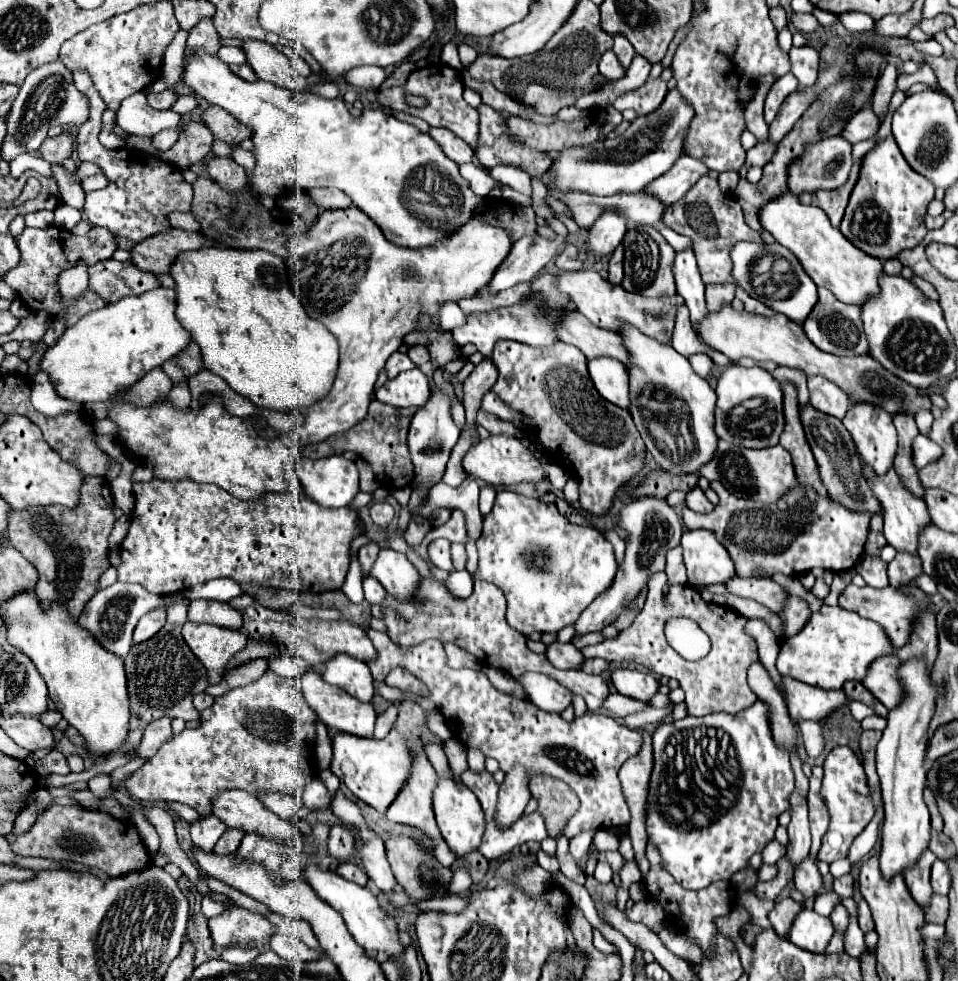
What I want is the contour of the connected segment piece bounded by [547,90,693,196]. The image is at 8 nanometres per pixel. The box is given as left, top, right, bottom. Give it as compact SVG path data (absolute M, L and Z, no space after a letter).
M669 90L661 110L649 118L635 118L627 130L625 140L603 140L591 146L569 146L553 160L547 188L557 194L585 192L595 196L613 196L619 192L639 192L645 184L665 174L669 166L683 154L683 134L693 118L691 106L687 106L677 90Z

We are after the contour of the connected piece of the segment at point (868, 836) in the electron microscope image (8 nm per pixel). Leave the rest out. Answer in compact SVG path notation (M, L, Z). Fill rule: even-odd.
M869 822L867 824L867 828L855 838L855 842L851 844L851 850L849 850L849 860L851 860L851 864L855 864L855 862L859 862L863 856L867 856L869 854L869 850L875 846L875 842L877 842L877 836L879 836L879 830L877 830L877 822Z

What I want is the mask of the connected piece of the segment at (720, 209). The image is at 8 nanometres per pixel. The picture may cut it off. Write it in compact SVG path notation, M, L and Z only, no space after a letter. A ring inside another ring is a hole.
M701 176L697 184L669 210L663 214L663 222L673 228L675 232L681 232L683 236L691 238L693 250L697 254L697 264L701 270L701 278L705 284L711 282L733 282L731 278L731 258L729 248L733 242L749 240L749 242L761 242L759 232L751 230L743 220L743 210L737 206L737 202L723 194L717 186L717 180L709 176Z

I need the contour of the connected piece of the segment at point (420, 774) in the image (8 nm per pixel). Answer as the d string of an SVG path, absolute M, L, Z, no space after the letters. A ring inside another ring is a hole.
M411 738L409 740L409 748L413 752L413 768L411 768L411 774L405 782L405 786L399 790L399 794L395 796L395 800L391 802L391 806L387 808L387 818L393 820L393 822L403 822L403 824L409 824L409 826L415 826L415 828L421 828L425 830L425 834L431 838L433 842L433 848L437 850L435 858L443 864L443 866L451 866L455 860L457 860L457 854L453 854L449 850L449 846L445 844L445 840L441 838L439 834L439 828L435 824L435 816L433 816L433 806L431 806L431 796L433 796L433 778L435 776L435 770L421 746L421 740L419 738Z

